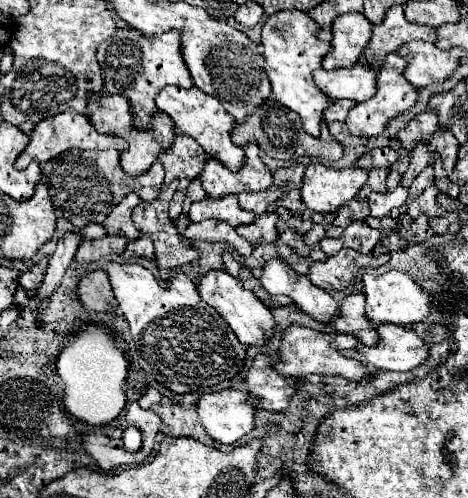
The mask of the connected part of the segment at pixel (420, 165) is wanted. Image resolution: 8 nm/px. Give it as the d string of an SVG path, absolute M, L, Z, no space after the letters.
M417 144L417 148L411 152L411 164L409 164L409 170L405 172L401 184L405 184L405 188L411 186L411 182L419 176L419 172L429 166L429 160L433 158L433 154L427 150L427 144Z

